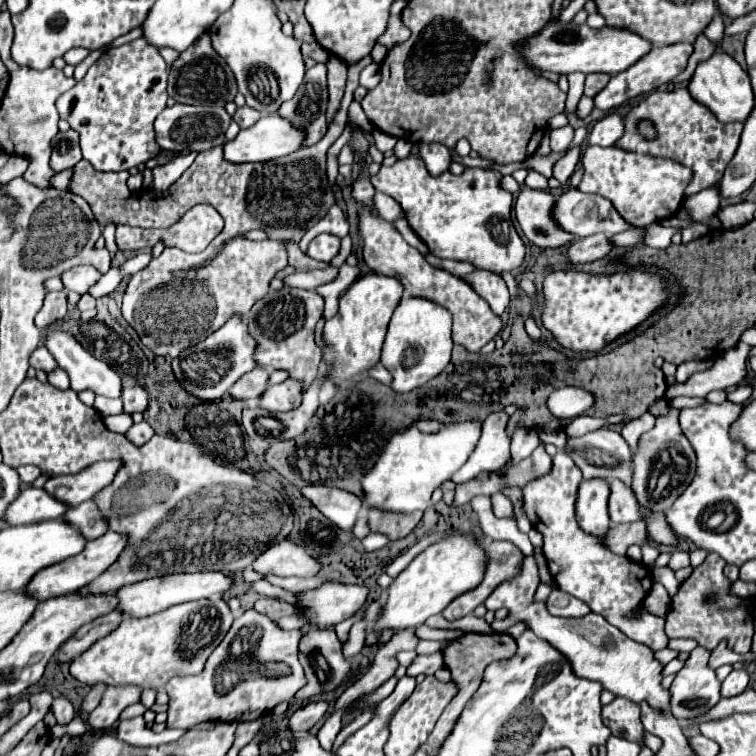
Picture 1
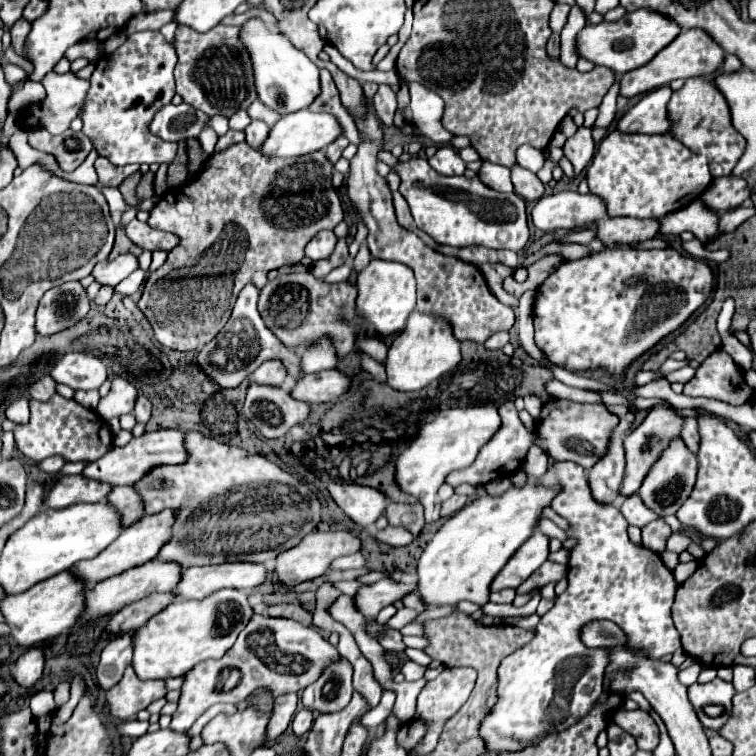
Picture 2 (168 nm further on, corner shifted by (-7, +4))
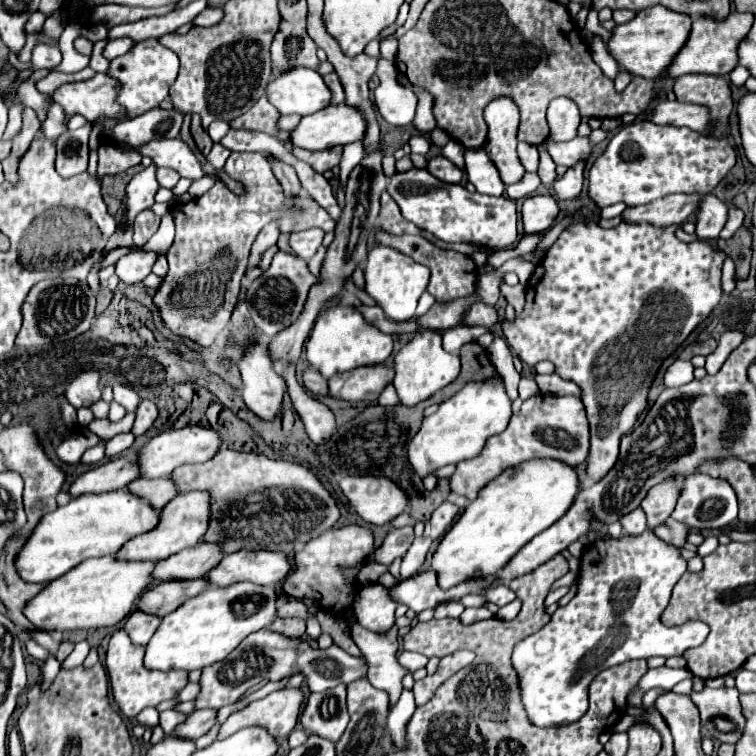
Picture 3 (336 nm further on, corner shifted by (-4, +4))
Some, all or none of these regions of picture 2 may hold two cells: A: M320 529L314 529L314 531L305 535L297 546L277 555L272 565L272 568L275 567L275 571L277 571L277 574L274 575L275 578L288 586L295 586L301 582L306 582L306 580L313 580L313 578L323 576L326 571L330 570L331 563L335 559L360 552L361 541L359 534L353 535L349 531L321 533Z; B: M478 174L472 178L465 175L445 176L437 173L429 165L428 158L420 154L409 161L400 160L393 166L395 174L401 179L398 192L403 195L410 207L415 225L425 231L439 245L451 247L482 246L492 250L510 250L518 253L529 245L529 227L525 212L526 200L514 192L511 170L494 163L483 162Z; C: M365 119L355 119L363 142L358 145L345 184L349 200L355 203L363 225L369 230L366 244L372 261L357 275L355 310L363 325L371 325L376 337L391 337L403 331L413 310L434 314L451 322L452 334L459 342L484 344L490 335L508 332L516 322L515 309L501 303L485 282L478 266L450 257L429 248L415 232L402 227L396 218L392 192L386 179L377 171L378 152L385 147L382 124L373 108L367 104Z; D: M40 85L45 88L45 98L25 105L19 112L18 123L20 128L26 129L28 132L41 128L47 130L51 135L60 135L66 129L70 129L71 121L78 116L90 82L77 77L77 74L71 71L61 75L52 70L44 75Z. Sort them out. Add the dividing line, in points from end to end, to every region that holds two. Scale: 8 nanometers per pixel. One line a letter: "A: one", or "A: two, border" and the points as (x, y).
A: one
B: two, border (476, 175), (496, 190), (513, 192)
C: two, border (372, 259), (379, 258), (402, 262), (412, 271), (415, 281), (416, 309)
D: one

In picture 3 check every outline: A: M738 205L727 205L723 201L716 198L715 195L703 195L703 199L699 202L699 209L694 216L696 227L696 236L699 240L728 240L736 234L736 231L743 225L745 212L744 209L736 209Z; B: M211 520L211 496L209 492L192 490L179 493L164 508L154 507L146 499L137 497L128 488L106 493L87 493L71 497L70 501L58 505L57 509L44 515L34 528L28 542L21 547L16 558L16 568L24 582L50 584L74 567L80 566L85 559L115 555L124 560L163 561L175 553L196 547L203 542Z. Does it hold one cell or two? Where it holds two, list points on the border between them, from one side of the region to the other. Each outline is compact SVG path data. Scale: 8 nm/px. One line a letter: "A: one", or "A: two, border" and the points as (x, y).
A: two, border (729, 205), (726, 221), (718, 235), (720, 238)
B: two, border (160, 510), (157, 524), (151, 530), (130, 538), (119, 549), (117, 554)

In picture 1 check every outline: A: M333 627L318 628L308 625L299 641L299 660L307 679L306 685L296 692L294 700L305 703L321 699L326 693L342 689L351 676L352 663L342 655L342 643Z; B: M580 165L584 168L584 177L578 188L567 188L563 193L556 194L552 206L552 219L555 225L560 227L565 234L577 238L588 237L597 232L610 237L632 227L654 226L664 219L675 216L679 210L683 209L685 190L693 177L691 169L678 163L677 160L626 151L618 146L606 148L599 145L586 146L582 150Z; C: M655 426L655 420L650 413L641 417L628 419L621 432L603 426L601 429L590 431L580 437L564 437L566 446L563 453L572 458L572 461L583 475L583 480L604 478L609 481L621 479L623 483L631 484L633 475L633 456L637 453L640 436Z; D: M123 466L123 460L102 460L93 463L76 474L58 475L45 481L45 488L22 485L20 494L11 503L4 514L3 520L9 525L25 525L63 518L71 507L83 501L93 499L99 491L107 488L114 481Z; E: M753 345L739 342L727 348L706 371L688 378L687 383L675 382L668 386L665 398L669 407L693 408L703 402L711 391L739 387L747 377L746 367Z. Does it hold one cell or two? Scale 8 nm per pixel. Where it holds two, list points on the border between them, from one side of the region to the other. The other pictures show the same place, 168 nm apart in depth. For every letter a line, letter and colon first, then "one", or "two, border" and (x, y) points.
A: one
B: two, border (576, 188), (584, 192), (604, 196), (611, 203), (615, 211), (631, 227)
C: two, border (621, 432), (623, 440), (633, 455)
D: two, border (44, 490), (64, 500), (71, 506)
E: two, border (703, 399), (701, 397), (679, 395), (668, 401)

